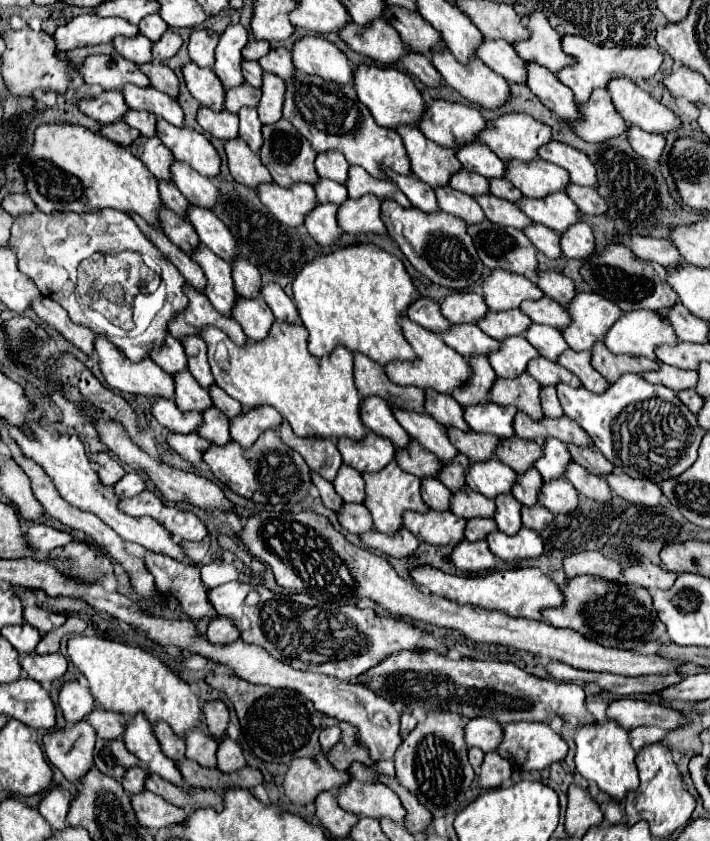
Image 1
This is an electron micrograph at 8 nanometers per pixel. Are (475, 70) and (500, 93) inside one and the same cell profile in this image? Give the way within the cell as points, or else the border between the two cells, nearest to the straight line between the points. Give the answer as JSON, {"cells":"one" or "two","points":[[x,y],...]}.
{"cells":"one","points":[[500,90]]}

